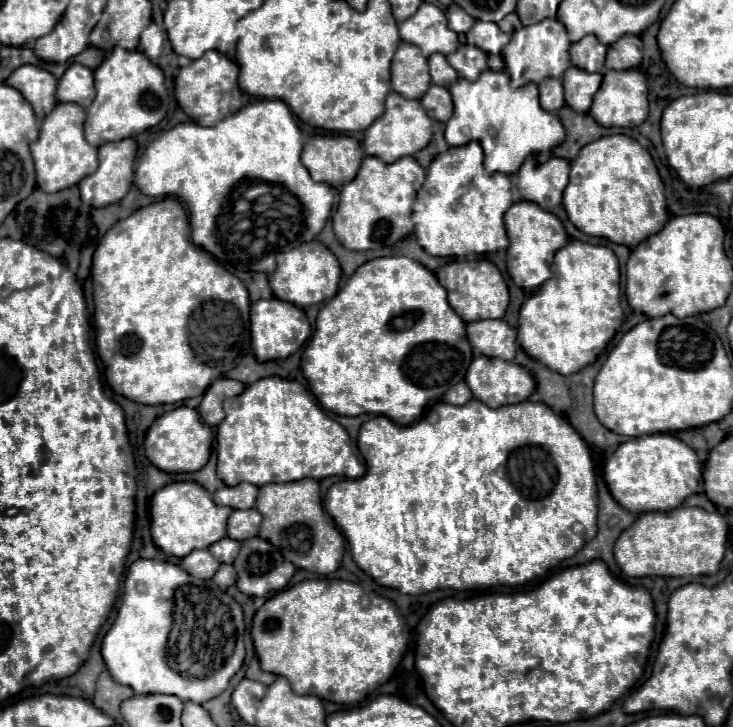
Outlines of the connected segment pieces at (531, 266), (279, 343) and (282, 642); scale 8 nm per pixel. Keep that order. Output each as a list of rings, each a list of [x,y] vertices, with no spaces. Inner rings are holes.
[[[532,201],[514,203],[504,213],[504,225],[508,231],[508,239],[510,239],[510,247],[508,247],[508,255],[506,255],[508,273],[518,287],[532,291],[548,279],[550,263],[552,263],[556,251],[568,243],[566,229],[554,213],[540,209]]]
[[[260,299],[252,303],[252,319],[250,319],[250,335],[252,335],[252,351],[258,361],[270,361],[270,359],[286,359],[288,355],[296,353],[306,339],[310,337],[312,329],[306,319],[306,313],[282,299]]]
[[[317,578],[300,581],[270,597],[252,619],[252,639],[260,667],[286,677],[298,695],[316,695],[340,705],[356,705],[392,677],[408,645],[408,627],[390,599],[366,593],[358,583]]]

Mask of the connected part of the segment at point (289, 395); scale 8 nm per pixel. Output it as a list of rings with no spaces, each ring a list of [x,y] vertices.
[[[270,375],[248,385],[236,399],[224,401],[224,421],[216,429],[218,477],[226,485],[236,483],[286,483],[298,479],[324,479],[340,475],[356,479],[366,467],[352,451],[348,433],[298,381]]]

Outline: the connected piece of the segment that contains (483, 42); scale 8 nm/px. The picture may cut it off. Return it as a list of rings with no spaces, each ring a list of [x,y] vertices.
[[[476,21],[474,27],[472,27],[472,39],[482,51],[498,55],[504,49],[504,45],[508,45],[510,35],[502,33],[496,23],[480,23],[480,21]]]

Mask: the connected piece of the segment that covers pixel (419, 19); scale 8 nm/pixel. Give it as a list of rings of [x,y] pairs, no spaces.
[[[422,3],[416,15],[398,25],[402,41],[416,43],[424,51],[424,57],[432,53],[448,55],[458,47],[458,35],[448,27],[446,15],[430,3]]]

